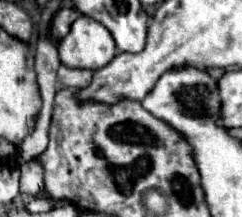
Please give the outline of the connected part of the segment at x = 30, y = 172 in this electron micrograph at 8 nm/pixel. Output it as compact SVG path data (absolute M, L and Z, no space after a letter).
M36 159L28 161L22 165L22 175L20 175L20 193L26 197L38 197L44 189L42 181L42 167Z

